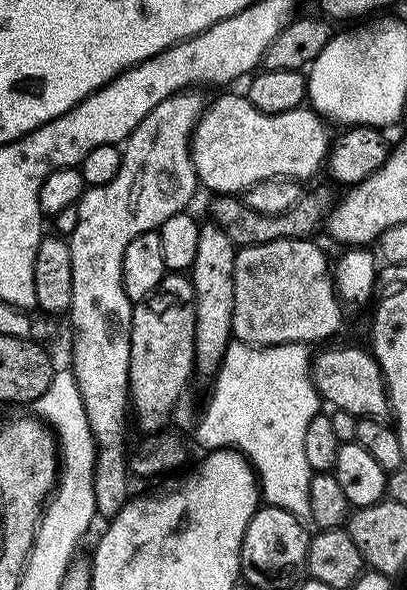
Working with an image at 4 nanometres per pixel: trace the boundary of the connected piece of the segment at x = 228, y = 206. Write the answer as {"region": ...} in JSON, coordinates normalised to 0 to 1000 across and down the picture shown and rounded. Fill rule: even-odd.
{"region":[[[799,312],[776,315],[764,327],[744,325],[735,332],[732,342],[717,351],[708,351],[708,358],[688,358],[666,368],[654,361],[609,351],[592,332],[526,331],[514,336],[518,339],[514,373],[523,380],[538,381],[550,395],[560,398],[560,405],[570,405],[570,412],[585,422],[639,419],[649,412],[668,412],[688,405],[737,405],[747,408],[769,403],[774,400],[771,393],[794,386],[796,369],[835,339],[835,327],[828,327],[833,322],[818,312]]]}

